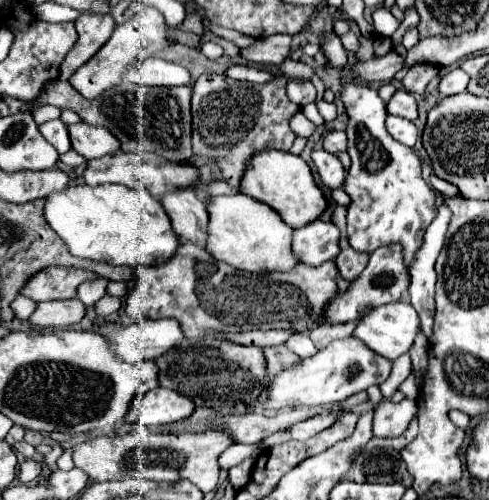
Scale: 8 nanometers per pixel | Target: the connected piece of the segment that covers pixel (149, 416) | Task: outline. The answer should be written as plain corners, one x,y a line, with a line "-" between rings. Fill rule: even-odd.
155,387
133,399
125,415
125,421
141,423
145,427
159,427
165,423
175,423
179,419
185,419
187,415
191,415
193,409
195,405
177,391

